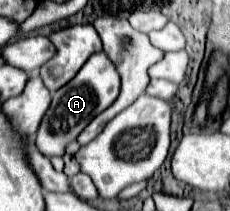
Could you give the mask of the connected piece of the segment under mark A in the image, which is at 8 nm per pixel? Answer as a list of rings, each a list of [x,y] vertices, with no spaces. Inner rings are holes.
[[[103,52],[93,54],[93,58],[89,58],[89,62],[85,62],[85,66],[79,70],[79,74],[69,84],[65,84],[63,88],[59,88],[53,94],[51,106],[45,112],[43,122],[37,130],[35,146],[47,158],[65,156],[65,148],[71,142],[75,142],[77,136],[85,130],[85,126],[97,114],[101,114],[107,106],[111,106],[117,96],[119,96],[119,74],[117,74],[115,66],[109,64],[109,58]]]

